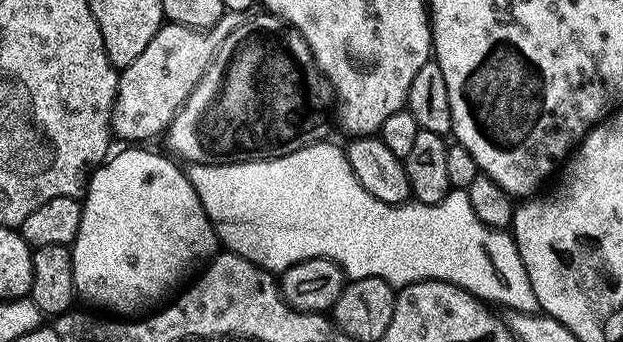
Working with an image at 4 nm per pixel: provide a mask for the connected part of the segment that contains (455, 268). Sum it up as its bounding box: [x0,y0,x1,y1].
[194,142,537,313]

